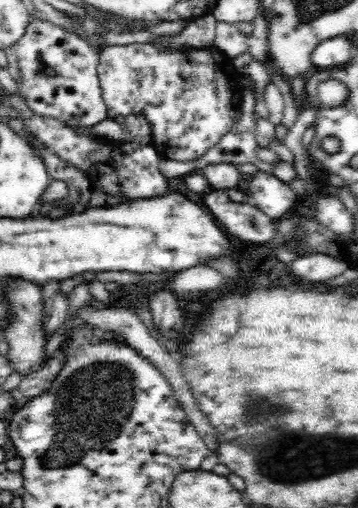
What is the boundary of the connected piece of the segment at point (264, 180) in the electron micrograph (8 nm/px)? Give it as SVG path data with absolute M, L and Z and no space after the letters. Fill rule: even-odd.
M260 171L256 177L252 177L250 195L258 209L264 211L270 219L284 217L296 203L294 191L276 175L268 175L266 171Z

